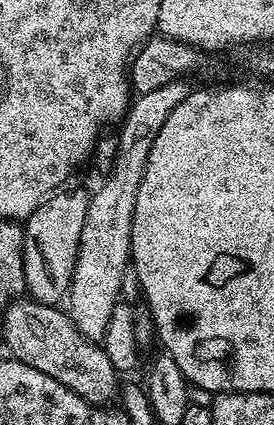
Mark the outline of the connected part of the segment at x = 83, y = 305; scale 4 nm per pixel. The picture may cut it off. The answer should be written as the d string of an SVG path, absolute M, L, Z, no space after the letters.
M187 78L166 81L166 85L158 85L158 89L150 89L150 93L136 95L131 100L127 114L118 124L117 155L114 157L111 173L101 182L101 187L91 192L86 209L86 221L82 225L80 248L76 258L76 268L72 274L72 283L68 286L66 296L66 314L72 318L77 329L88 339L103 340L106 329L110 325L110 317L121 302L120 290L124 287L124 266L127 268L132 254L132 210L138 197L138 185L142 185L142 177L146 169L146 161L150 161L150 149L154 146L154 137L158 137L166 117L184 100L184 85Z

